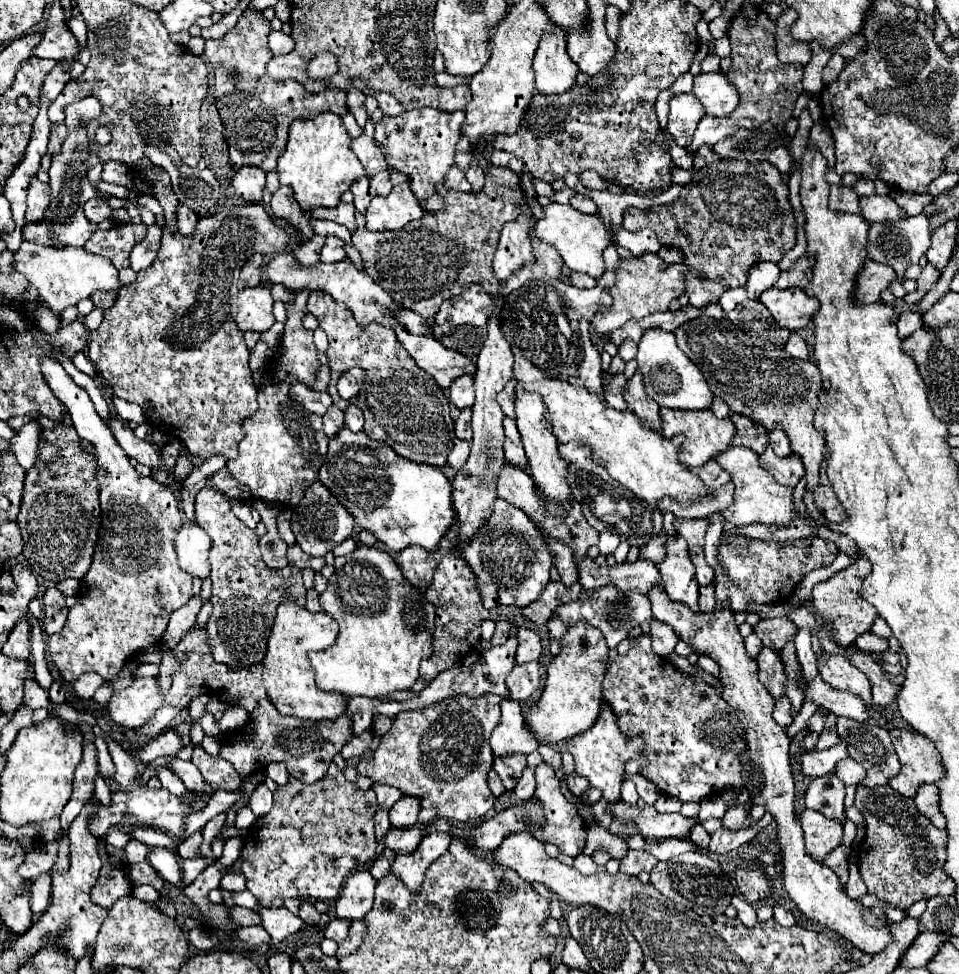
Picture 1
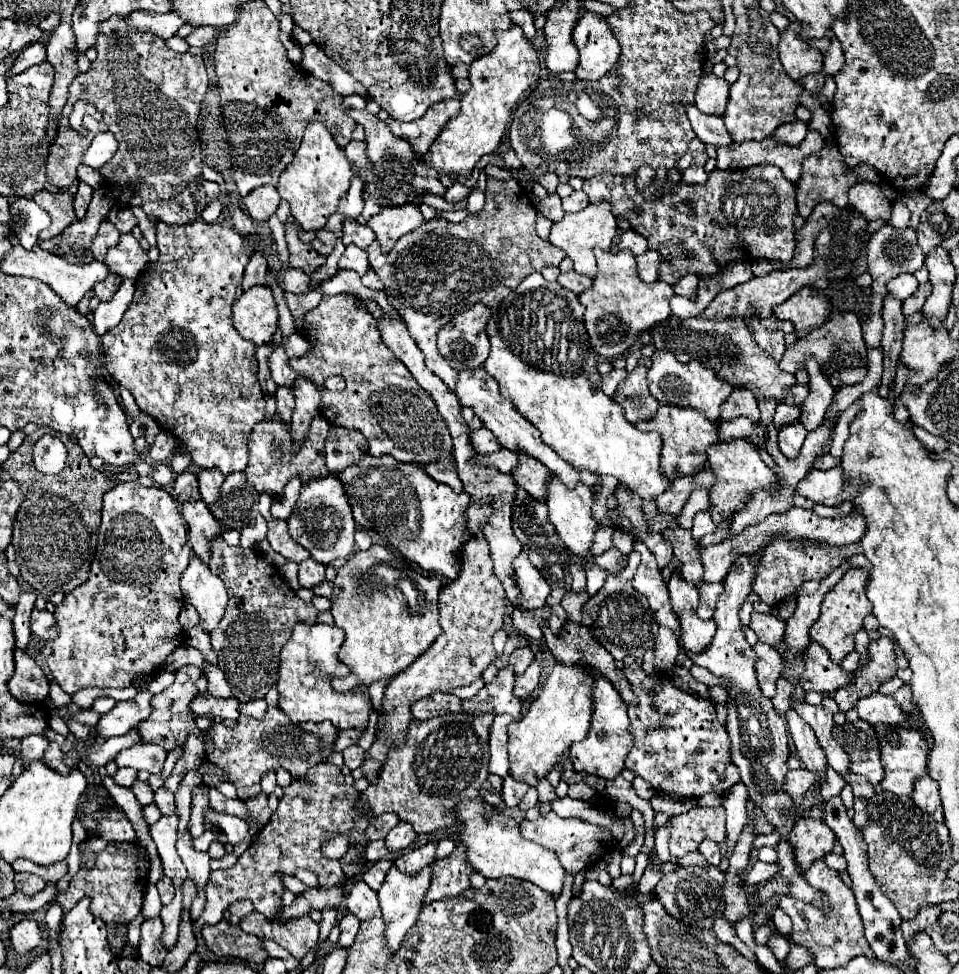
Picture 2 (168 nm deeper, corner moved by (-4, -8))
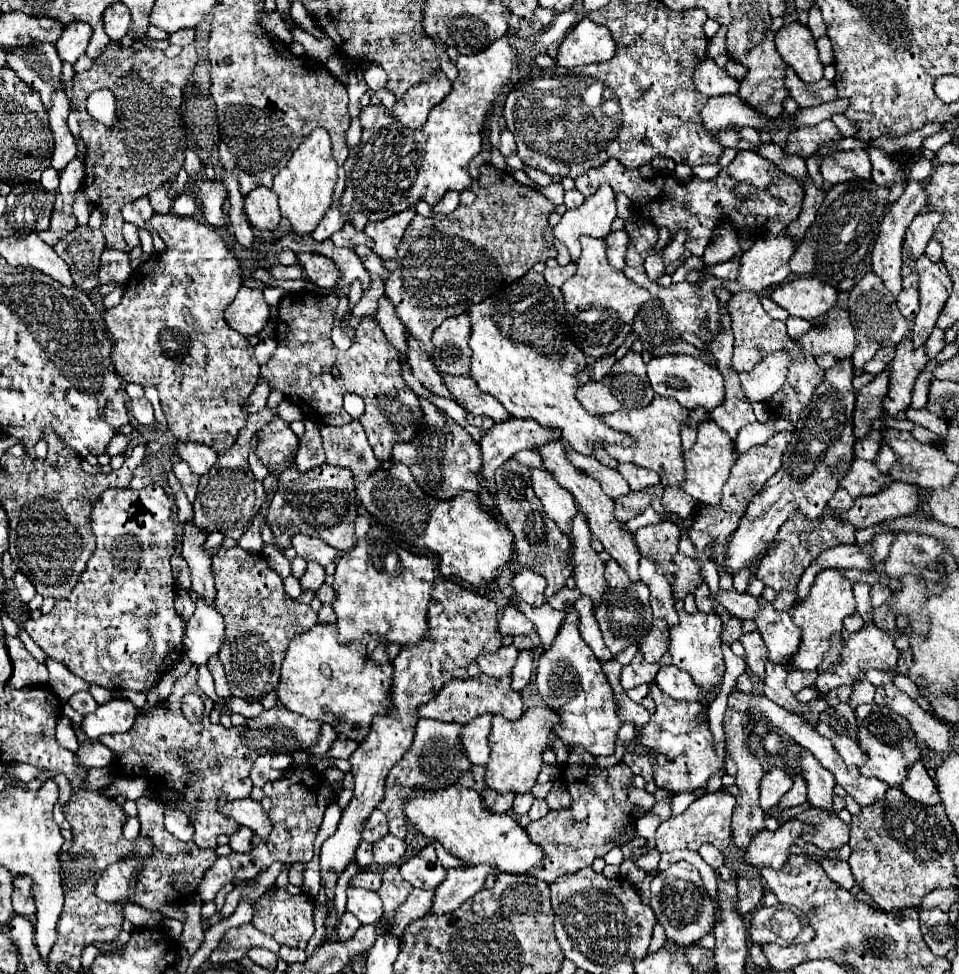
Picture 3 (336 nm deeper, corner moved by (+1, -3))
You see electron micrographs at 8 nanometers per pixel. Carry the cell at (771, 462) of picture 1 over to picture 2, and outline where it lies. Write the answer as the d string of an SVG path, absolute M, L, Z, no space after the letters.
M840 466L818 472L812 470L802 478L796 486L796 492L810 500L812 504L824 504L824 506L836 506L840 502L851 501L866 484L856 480L856 482L846 482L844 472Z

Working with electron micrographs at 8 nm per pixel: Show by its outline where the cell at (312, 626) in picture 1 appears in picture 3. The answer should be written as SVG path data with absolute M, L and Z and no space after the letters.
M317 623L311 631L295 635L281 665L277 689L281 705L307 719L329 723L337 733L345 733L355 743L363 743L373 717L393 711L393 661L387 655L387 645L381 639L367 661L365 645L359 641L339 643L335 625Z

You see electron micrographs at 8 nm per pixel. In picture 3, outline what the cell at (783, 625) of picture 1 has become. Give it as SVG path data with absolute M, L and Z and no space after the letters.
M719 589L719 591L715 593L715 597L717 597L717 601L719 601L729 613L733 613L733 615L739 617L739 619L755 619L755 617L757 617L759 603L757 603L757 599L751 597L751 595Z

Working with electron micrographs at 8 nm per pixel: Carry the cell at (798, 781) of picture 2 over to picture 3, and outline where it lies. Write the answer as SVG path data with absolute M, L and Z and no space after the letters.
M773 765L759 783L759 803L763 811L769 811L789 789L791 789L791 775L779 765Z

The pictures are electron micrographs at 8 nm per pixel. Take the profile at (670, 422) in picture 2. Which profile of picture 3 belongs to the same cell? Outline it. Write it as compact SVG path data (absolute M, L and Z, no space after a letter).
M655 395L653 401L637 411L615 411L609 415L603 415L605 423L609 423L609 427L631 435L633 439L637 439L635 447L621 447L621 445L609 445L605 451L617 459L619 463L633 463L645 469L651 469L655 473L659 473L661 483L665 483L665 499L661 499L665 511L671 511L675 515L679 515L681 519L687 519L693 515L693 509L697 505L697 501L691 495L685 495L679 489L679 483L683 483L683 457L681 457L681 435L679 435L679 427L685 423L687 425L687 415L689 411L685 407L681 407L675 399L671 397L659 397Z

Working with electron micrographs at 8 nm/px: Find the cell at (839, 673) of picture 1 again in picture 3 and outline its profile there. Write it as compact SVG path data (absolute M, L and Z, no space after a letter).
M763 595L757 601L759 601L759 615L755 621L757 631L761 633L767 645L769 661L785 665L801 643L801 631L797 629L787 611L777 611L773 603L767 601Z

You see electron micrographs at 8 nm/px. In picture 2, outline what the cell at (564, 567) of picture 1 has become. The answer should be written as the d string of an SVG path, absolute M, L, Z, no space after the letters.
M570 590L564 598L562 598L562 608L566 610L566 614L568 614L568 618L572 620L572 622L582 622L582 624L590 624L592 620L582 612L582 606L588 602L588 592L584 590L584 592L574 592L574 590Z

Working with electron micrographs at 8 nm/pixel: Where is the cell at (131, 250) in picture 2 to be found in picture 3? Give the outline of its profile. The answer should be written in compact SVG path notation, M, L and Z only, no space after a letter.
M125 223L125 227L123 227L123 237L125 237L129 249L141 245L141 241L139 241L139 229L137 229L135 225L131 225L131 223Z

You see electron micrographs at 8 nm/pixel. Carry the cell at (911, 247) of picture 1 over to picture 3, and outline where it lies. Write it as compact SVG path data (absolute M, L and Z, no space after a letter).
M867 273L851 289L851 293L849 293L849 315L851 315L851 323L855 327L857 347L855 347L855 353L853 353L853 365L857 369L861 369L881 347L897 345L911 331L911 323L901 317L901 313L895 305L895 299L879 283L875 273Z

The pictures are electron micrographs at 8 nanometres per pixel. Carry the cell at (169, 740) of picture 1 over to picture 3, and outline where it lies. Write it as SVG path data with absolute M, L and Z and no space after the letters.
M93 743L89 747L81 745L75 755L77 755L77 765L85 767L85 769L107 767L107 765L111 765L111 759L113 759L113 753L101 743Z

